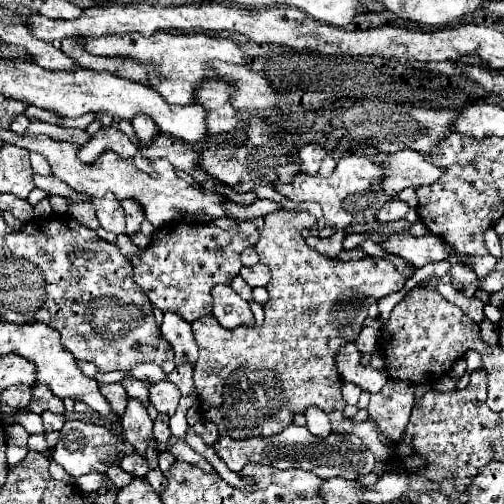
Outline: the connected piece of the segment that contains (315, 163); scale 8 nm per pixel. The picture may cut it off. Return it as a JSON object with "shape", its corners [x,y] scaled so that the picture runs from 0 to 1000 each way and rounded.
{"shape":[[[605,286],[593,298],[593,313],[597,313],[597,341],[625,349],[633,341],[637,317],[645,313],[645,298],[633,286]]]}

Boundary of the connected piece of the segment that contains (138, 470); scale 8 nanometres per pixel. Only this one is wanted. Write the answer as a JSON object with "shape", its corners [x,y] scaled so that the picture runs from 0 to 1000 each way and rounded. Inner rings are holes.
{"shape":[[[256,901],[244,909],[240,917],[240,929],[248,937],[256,937],[264,948],[288,948],[292,937],[296,937],[296,925],[292,925],[292,913],[288,909],[276,909],[276,901]]]}

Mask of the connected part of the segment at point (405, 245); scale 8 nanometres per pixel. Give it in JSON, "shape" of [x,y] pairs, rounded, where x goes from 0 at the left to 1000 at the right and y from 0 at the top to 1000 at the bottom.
{"shape":[[[851,460],[843,468],[835,468],[835,472],[780,464],[764,480],[756,480],[756,492],[764,500],[772,500],[772,504],[796,508],[800,516],[815,520],[827,532],[835,532],[835,528],[843,528],[851,520],[891,516],[891,500],[883,492],[883,480],[871,468],[851,464]]]}

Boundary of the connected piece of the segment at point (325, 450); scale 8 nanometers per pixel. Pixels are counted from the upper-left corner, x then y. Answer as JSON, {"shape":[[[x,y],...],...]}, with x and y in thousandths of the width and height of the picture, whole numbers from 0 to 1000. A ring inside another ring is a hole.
{"shape":[[[569,845],[558,861],[530,865],[530,869],[490,869],[490,873],[466,873],[454,865],[442,865],[427,885],[427,897],[438,905],[438,913],[450,921],[454,933],[474,937],[490,917],[514,917],[530,921],[554,933],[573,929],[597,929],[609,937],[629,940],[633,948],[688,948],[708,952],[712,944],[724,944],[744,933],[744,905],[732,897],[720,877],[704,861],[653,861],[653,869],[633,869],[609,853],[609,845]]]}

